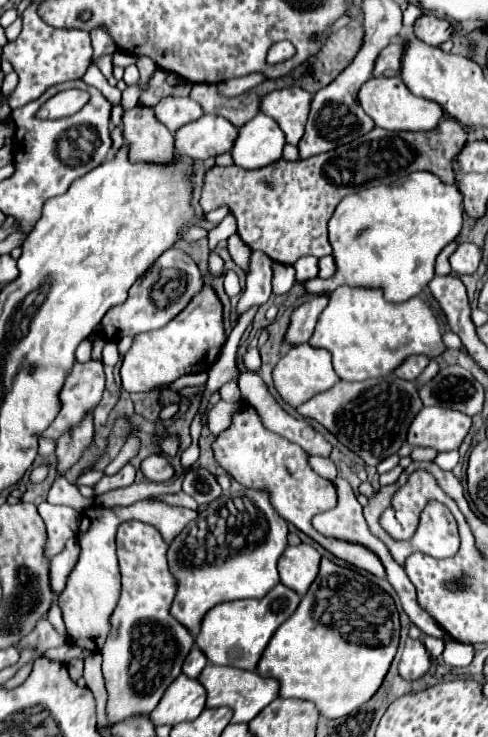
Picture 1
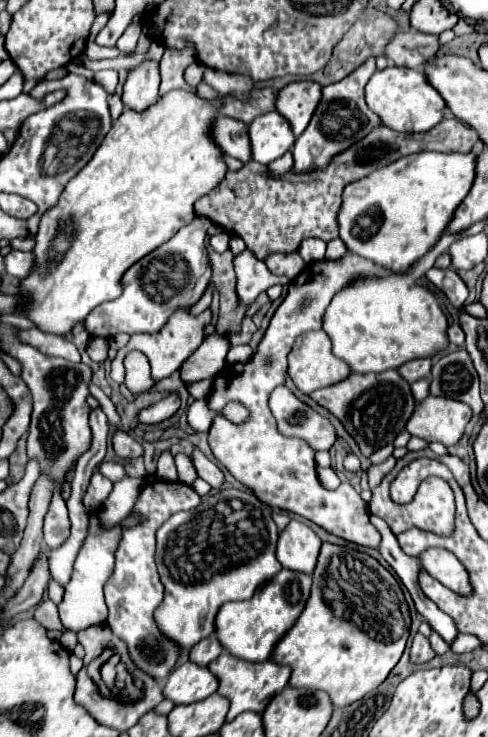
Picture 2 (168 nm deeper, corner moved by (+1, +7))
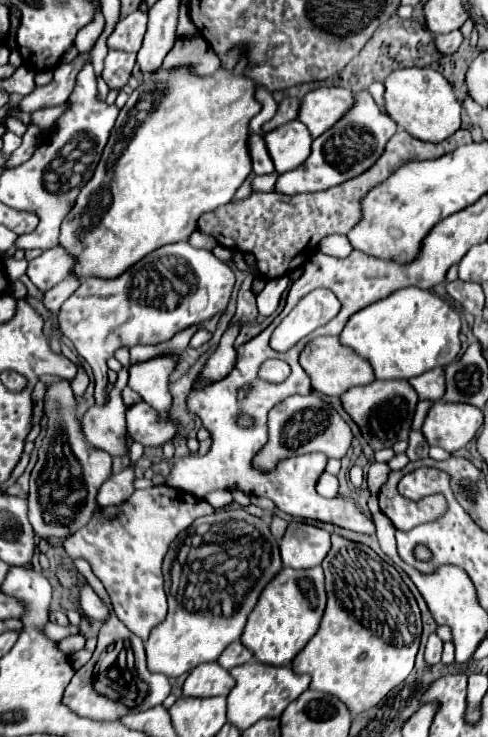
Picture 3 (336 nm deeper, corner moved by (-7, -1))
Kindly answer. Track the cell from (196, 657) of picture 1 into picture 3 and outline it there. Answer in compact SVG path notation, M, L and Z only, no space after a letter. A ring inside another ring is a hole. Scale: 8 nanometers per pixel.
M233 642L231 646L227 646L227 650L223 650L217 664L223 666L225 670L231 670L231 668L245 664L245 662L251 662L251 660L253 660L253 654L241 642Z

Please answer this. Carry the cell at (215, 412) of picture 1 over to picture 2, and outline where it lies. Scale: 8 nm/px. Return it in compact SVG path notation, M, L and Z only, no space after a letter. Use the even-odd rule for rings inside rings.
M195 400L191 406L189 406L189 412L187 412L187 420L189 420L189 426L195 430L195 432L207 432L209 426L211 426L211 418L215 414L211 414L211 410L207 410L207 404L205 400Z

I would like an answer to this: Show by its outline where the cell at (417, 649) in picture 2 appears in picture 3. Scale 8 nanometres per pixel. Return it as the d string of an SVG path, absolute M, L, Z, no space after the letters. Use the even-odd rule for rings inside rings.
M431 634L429 636L429 642L427 642L427 648L425 648L425 662L427 664L437 664L441 660L441 650L443 650L443 642L437 634Z

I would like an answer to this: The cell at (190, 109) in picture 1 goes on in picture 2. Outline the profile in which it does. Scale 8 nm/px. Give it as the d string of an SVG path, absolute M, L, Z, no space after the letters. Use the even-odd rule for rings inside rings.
M165 42L165 54L161 58L161 94L169 92L169 90L191 90L189 84L183 78L183 70L195 60L195 48L189 44L185 44L181 50L169 48Z

